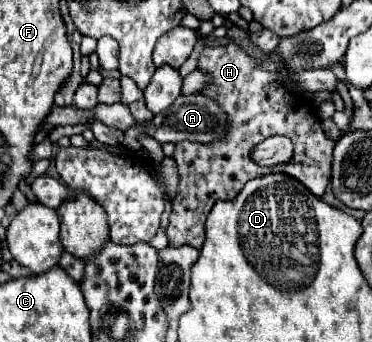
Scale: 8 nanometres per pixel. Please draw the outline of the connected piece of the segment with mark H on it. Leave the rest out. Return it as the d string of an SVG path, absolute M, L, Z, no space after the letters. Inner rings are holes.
M238 44L228 46L206 46L198 56L198 70L206 74L206 86L200 90L202 96L212 98L226 114L224 138L198 144L198 142L176 142L174 162L178 168L178 194L172 202L172 214L168 218L166 236L172 248L204 244L204 224L208 212L218 200L232 200L248 180L266 174L286 174L302 184L316 180L316 188L308 188L314 196L322 196L330 180L330 164L334 140L326 136L322 120L304 96L288 92L278 80L278 64L248 56ZM268 136L288 136L294 142L294 156L288 164L262 168L250 160L250 148L266 140Z

